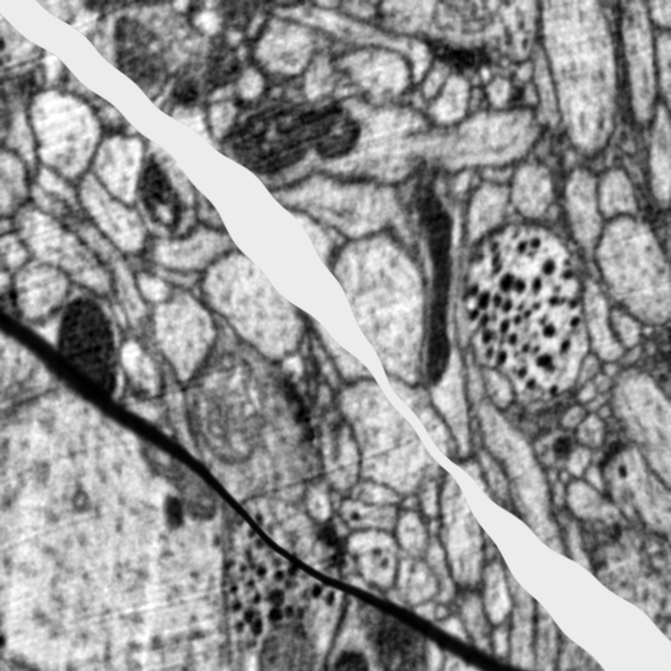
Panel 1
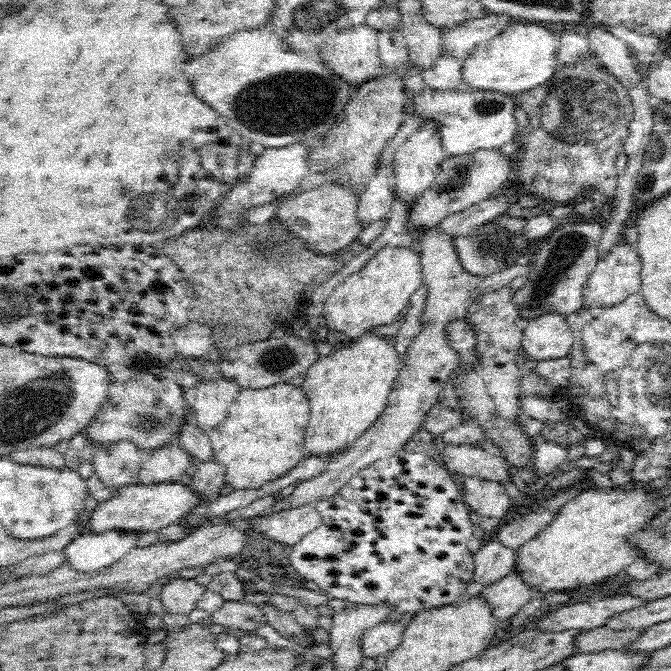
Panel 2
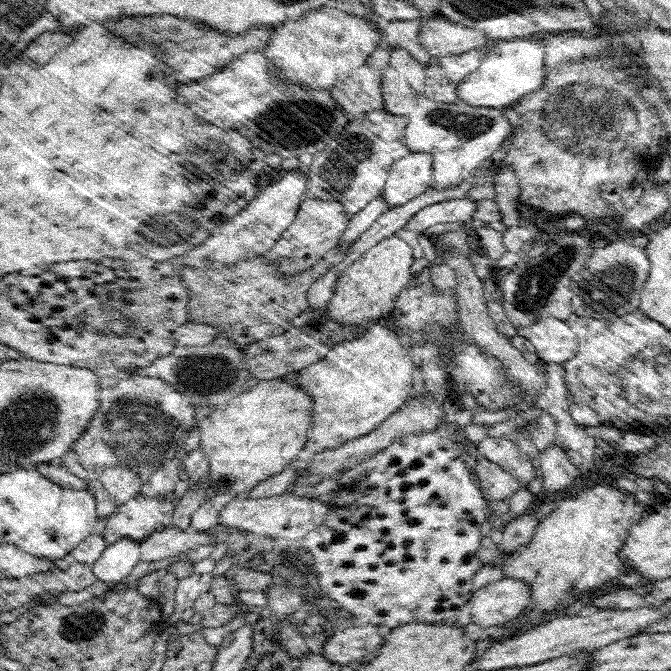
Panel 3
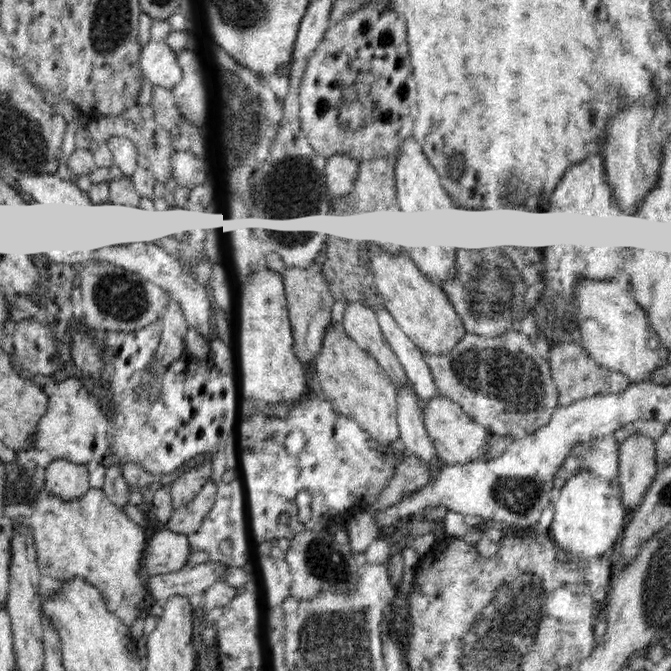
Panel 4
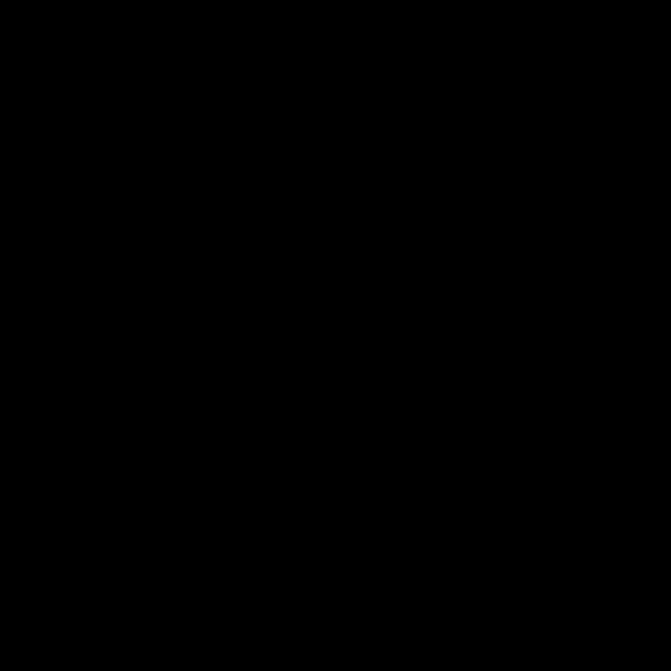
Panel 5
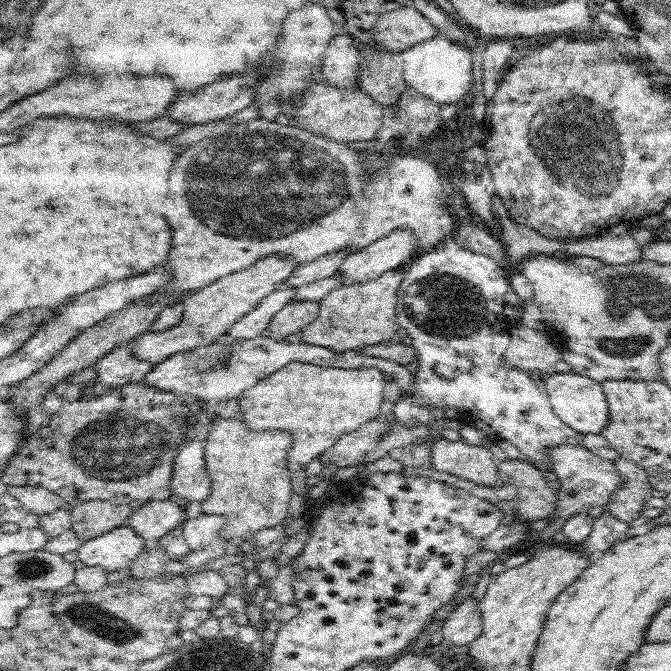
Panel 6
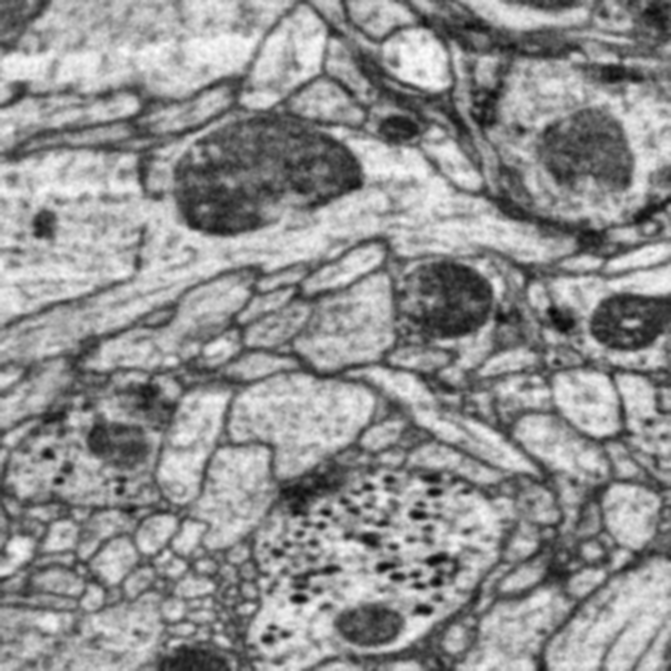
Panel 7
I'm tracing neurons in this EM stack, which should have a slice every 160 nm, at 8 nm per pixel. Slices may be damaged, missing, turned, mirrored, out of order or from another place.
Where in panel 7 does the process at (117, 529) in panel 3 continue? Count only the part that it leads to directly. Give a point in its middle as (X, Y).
(116, 561)

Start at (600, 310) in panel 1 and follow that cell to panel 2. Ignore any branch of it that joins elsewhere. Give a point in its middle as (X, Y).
(351, 621)

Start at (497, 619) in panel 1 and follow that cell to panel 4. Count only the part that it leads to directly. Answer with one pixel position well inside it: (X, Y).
(157, 65)

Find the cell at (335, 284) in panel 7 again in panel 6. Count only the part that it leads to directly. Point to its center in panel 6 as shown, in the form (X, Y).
(385, 256)

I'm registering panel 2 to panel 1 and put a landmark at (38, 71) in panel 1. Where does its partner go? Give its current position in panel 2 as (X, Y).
(597, 26)

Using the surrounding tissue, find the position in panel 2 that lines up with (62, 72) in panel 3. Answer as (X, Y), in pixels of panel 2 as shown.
(48, 39)

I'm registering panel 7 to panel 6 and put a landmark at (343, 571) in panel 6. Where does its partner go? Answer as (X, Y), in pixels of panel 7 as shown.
(325, 566)

